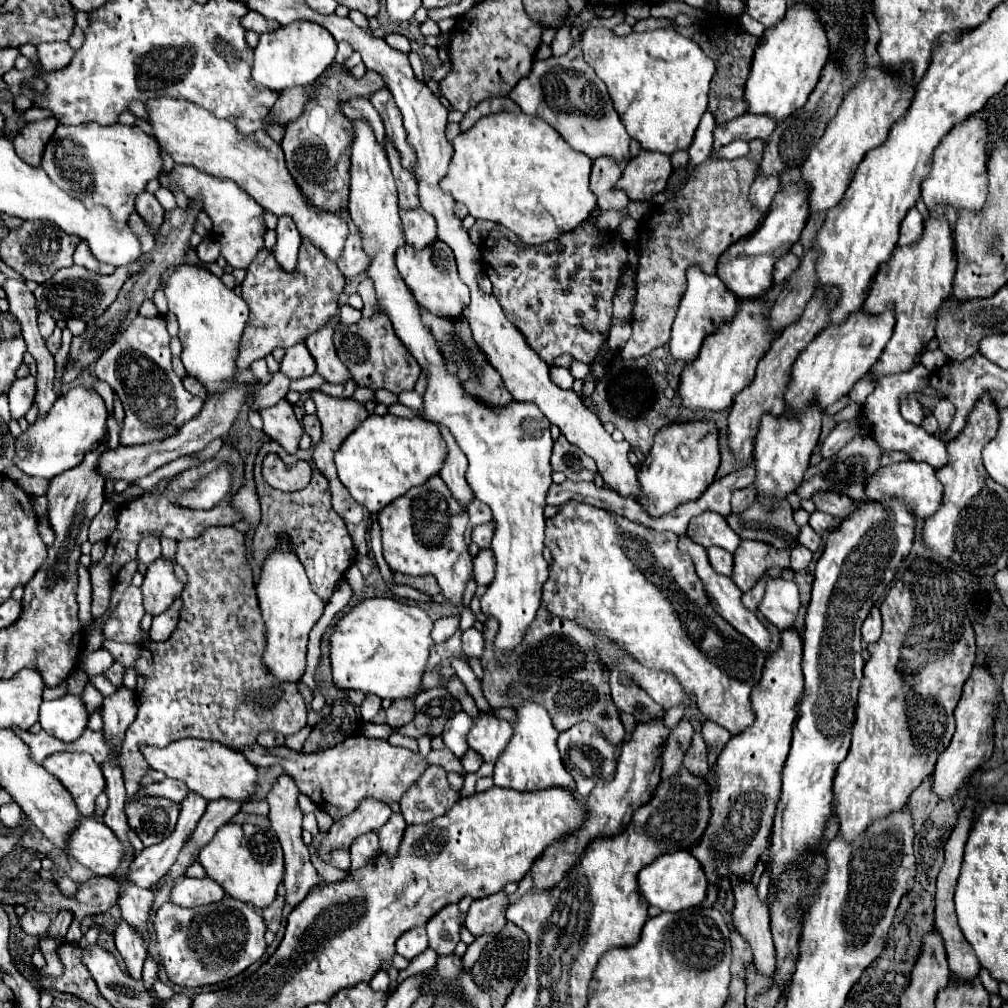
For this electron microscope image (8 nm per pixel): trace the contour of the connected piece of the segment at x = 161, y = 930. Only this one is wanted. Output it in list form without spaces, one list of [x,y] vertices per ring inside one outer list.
[[[232,896],[196,908],[182,908],[166,902],[154,916],[154,932],[160,964],[168,980],[184,988],[224,982],[258,962],[266,952],[266,924],[262,916],[252,906]]]

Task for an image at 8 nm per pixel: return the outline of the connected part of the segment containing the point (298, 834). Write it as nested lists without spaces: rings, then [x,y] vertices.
[[[286,772],[274,782],[272,790],[266,794],[266,802],[270,804],[270,814],[268,814],[270,826],[274,828],[280,840],[280,846],[284,850],[284,886],[286,886],[286,902],[290,906],[300,904],[310,892],[310,888],[318,882],[318,872],[310,862],[308,846],[302,842],[302,812],[298,806],[298,796],[300,796],[300,790],[294,778],[290,778],[290,774]]]

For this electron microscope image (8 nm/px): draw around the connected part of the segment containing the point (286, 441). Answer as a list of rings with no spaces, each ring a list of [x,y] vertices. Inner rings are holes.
[[[282,398],[278,404],[270,408],[262,408],[260,416],[264,420],[264,432],[280,442],[286,452],[294,454],[298,450],[298,440],[302,436],[302,426],[294,416],[294,408],[288,404],[286,398]]]

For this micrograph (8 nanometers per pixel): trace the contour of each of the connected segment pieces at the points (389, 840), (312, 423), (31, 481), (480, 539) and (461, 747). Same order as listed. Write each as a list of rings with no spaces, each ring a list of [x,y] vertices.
[[[392,814],[392,818],[378,830],[380,836],[380,852],[386,854],[388,858],[394,858],[398,852],[398,846],[402,842],[406,830],[406,820],[400,814]]]
[[[304,416],[304,430],[312,436],[312,446],[316,446],[320,442],[320,420],[316,416]]]
[[[10,468],[6,470],[6,476],[14,478],[14,482],[24,488],[26,492],[30,492],[30,496],[44,496],[46,490],[48,490],[48,482],[42,480],[42,478],[30,478],[26,474],[22,474],[22,470],[18,468]]]
[[[486,522],[486,524],[480,524],[480,526],[474,526],[472,530],[472,540],[480,546],[480,548],[490,548],[490,540],[496,532],[496,522]]]
[[[460,710],[454,718],[450,718],[450,722],[446,724],[444,732],[442,732],[442,740],[444,744],[460,758],[466,750],[468,750],[468,742],[466,736],[472,728],[472,716],[468,716],[464,710]]]

